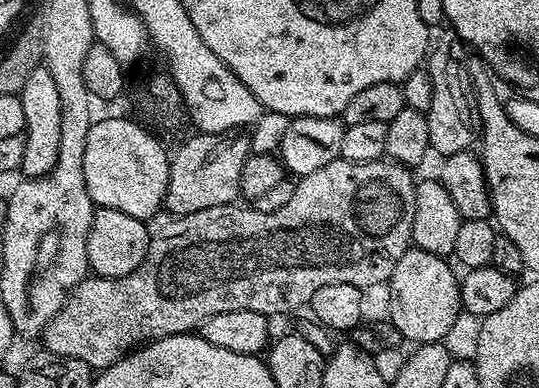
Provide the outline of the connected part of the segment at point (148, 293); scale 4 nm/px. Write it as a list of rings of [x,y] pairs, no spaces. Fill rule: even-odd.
[[[338,159],[323,170],[315,170],[315,174],[307,174],[300,177],[295,183],[294,194],[291,200],[279,210],[272,210],[270,213],[260,213],[253,206],[240,208],[240,203],[234,202],[223,206],[211,206],[207,210],[199,210],[195,214],[178,216],[170,219],[169,225],[165,228],[165,236],[154,235],[149,242],[149,249],[139,262],[139,266],[131,274],[126,276],[98,276],[90,275],[81,281],[69,297],[65,299],[65,304],[55,318],[45,328],[43,333],[44,351],[54,352],[67,358],[79,358],[79,362],[87,362],[87,366],[94,370],[110,368],[116,360],[121,360],[138,346],[144,346],[151,340],[162,340],[164,336],[183,336],[200,329],[201,323],[215,314],[227,314],[231,310],[255,310],[259,314],[270,318],[281,316],[284,312],[293,312],[296,308],[304,309],[309,300],[315,294],[315,290],[323,290],[323,286],[328,284],[346,284],[355,286],[362,290],[373,288],[376,284],[388,285],[391,274],[395,270],[395,262],[403,258],[403,254],[411,246],[413,239],[413,215],[415,214],[415,176],[412,176],[410,169],[404,164],[390,162],[388,159],[372,160],[366,164],[351,162],[350,160]]]

